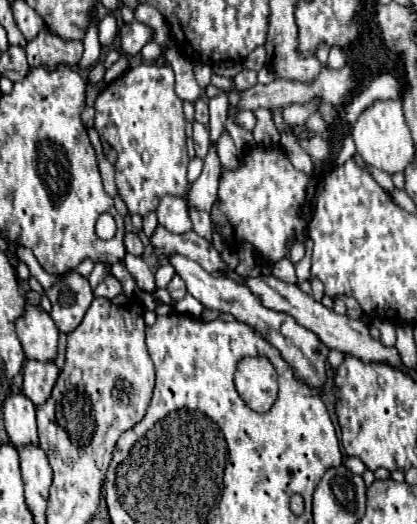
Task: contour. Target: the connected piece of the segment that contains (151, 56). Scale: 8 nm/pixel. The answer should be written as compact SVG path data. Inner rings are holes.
M148 42L144 48L142 48L142 56L144 56L144 60L146 62L154 62L154 60L158 60L160 56L164 54L164 48L158 44L158 42Z

